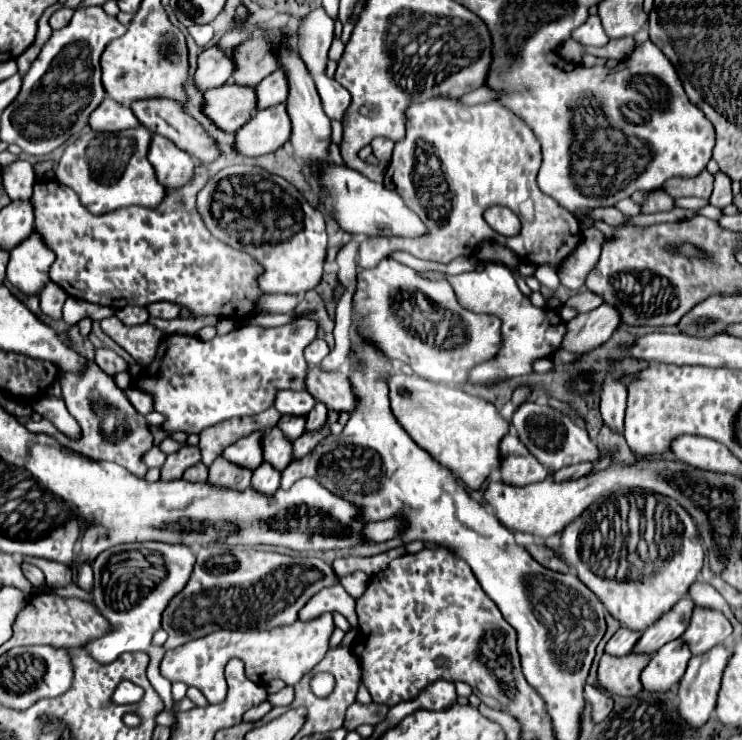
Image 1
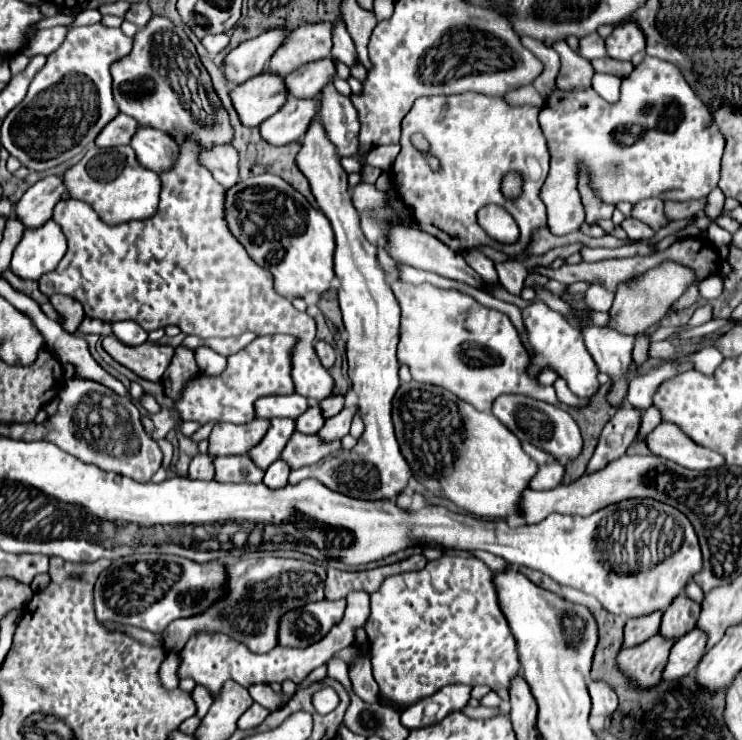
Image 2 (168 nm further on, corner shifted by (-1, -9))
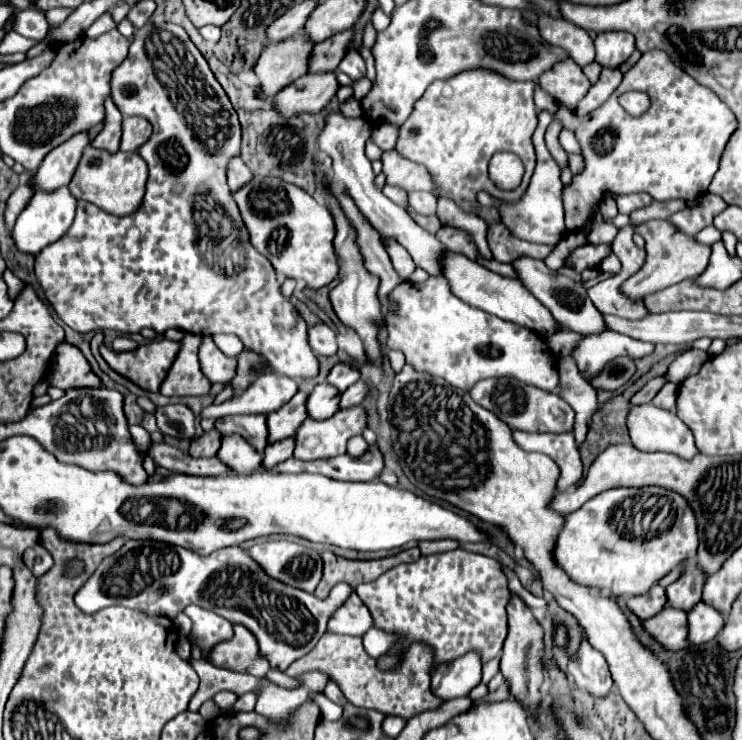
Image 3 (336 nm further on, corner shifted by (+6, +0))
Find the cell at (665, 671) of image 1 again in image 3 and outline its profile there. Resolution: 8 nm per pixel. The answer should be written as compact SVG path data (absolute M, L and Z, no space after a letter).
M698 602L688 612L688 624L690 624L688 642L700 646L718 636L718 632L724 628L724 618L720 612L716 612L716 608L708 606L706 602Z

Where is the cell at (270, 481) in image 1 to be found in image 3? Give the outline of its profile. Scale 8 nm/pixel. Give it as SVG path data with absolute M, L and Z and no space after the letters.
M290 436L290 438L284 438L280 442L274 442L266 448L264 452L264 466L276 466L288 458L292 458L292 452L294 452L294 446L296 446L296 438Z

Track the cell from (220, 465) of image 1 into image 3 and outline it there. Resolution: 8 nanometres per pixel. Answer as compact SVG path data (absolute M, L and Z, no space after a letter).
M228 434L222 438L218 458L240 474L254 472L262 462L262 454L252 450L252 446L240 438L240 434Z

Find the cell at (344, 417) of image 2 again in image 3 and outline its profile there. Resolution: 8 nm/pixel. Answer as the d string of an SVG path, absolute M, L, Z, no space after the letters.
M362 380L352 384L344 394L342 394L342 400L340 400L340 408L346 408L346 406L356 406L356 404L362 404L364 398L368 396L370 388L368 384L364 384Z

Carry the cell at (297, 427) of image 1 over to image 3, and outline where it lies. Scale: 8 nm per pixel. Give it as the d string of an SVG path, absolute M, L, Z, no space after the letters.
M328 382L318 384L308 398L308 414L314 420L326 420L340 410L338 402L340 402L340 392L336 386Z

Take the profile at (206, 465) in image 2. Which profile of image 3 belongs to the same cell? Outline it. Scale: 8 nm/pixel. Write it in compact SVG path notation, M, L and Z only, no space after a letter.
M212 428L210 432L204 432L200 438L196 438L190 444L190 454L196 458L198 456L216 456L220 442L222 442L222 434L216 428Z

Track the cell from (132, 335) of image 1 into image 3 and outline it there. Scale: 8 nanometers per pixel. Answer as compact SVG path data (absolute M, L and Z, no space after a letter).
M166 338L152 340L150 344L144 344L132 352L120 354L108 346L100 346L100 354L108 366L146 392L158 392L178 350L180 342Z

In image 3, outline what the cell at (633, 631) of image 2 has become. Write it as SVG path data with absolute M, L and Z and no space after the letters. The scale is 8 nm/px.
M658 584L652 586L652 590L648 590L648 594L640 594L640 596L628 598L628 608L640 620L646 620L646 618L658 614L664 606L666 606L666 588L662 588Z

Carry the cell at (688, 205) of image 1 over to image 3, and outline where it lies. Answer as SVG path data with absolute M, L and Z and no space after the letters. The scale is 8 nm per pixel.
M624 194L624 196L618 196L616 202L618 202L618 212L620 214L630 214L636 208L648 206L652 202L652 196L650 194Z

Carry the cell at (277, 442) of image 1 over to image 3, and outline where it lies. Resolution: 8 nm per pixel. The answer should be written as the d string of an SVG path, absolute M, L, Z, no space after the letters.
M352 406L352 408L342 408L338 410L332 418L326 420L314 420L308 418L300 430L296 432L296 450L294 456L298 460L318 460L318 458L332 458L332 456L340 456L346 452L346 444L352 436L360 436L366 430L366 420L368 414L364 410L364 406Z

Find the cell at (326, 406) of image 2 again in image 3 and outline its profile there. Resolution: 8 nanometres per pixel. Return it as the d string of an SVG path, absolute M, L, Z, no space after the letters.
M336 364L328 374L328 382L332 382L340 392L344 392L348 386L358 382L358 378L360 378L358 368L350 364Z

